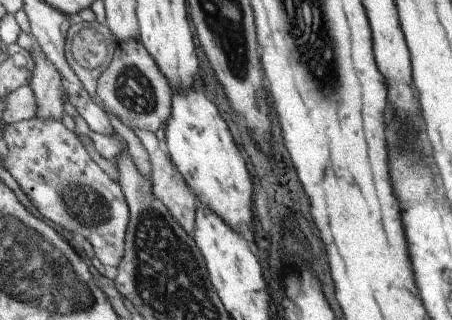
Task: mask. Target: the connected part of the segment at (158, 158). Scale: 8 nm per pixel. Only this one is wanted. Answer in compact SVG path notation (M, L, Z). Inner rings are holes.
M133 128L132 132L138 136L151 164L150 192L164 205L183 231L191 236L194 232L194 213L196 212L192 191L175 169L168 154L161 151L159 141L153 132L137 128Z

